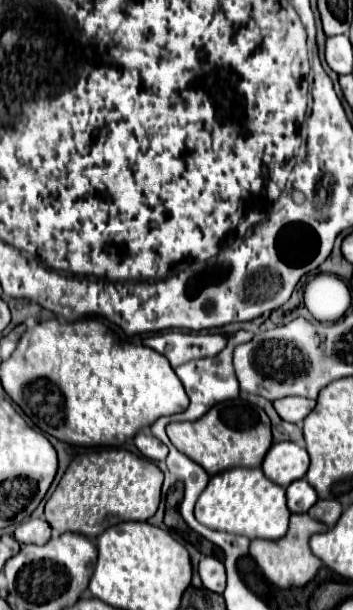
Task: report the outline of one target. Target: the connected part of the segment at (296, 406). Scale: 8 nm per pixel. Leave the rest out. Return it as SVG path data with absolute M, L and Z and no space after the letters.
M284 397L274 401L274 407L282 419L288 419L288 423L300 423L304 417L314 409L316 401L304 399L304 397Z

